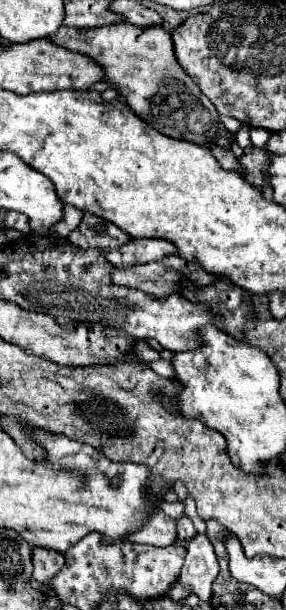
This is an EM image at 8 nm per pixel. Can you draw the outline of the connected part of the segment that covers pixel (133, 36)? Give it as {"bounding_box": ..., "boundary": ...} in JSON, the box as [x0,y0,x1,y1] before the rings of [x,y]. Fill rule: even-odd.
{"bounding_box":[51,23,235,149],"boundary":[[[129,23],[83,31],[61,27],[51,41],[95,59],[105,69],[105,81],[117,85],[125,95],[127,105],[131,105],[131,109],[159,133],[197,145],[217,145],[225,149],[235,141],[235,133],[221,125],[215,105],[193,85],[175,61],[171,33],[163,27],[143,29]]]}

